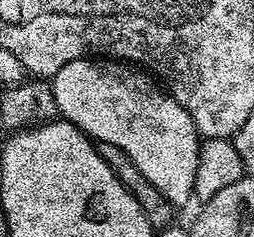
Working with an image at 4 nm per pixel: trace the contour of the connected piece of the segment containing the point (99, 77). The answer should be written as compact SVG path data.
M91 56L64 64L64 68L54 74L52 85L58 113L65 121L79 126L95 143L116 144L116 148L128 152L128 160L132 160L132 164L144 172L145 178L175 208L182 208L192 202L200 135L189 112L176 99L171 98L149 73L122 60L103 60Z

